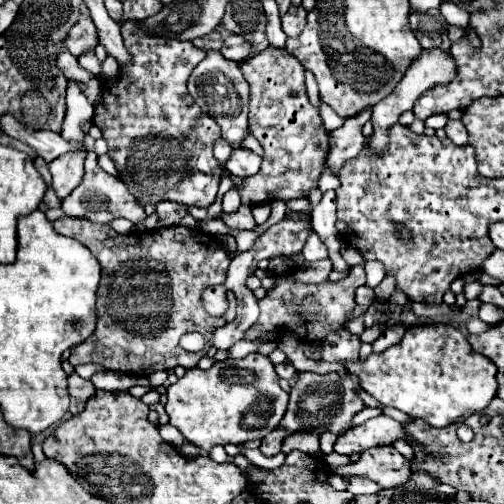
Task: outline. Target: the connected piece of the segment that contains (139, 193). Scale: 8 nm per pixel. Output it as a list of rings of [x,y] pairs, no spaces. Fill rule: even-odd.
[[[133,21],[121,23],[121,35],[125,47],[133,55],[133,63],[121,67],[119,79],[103,87],[101,105],[95,109],[93,123],[103,131],[103,139],[109,145],[109,157],[115,163],[121,181],[139,199],[141,205],[157,205],[159,201],[175,201],[181,205],[209,207],[219,189],[221,163],[213,157],[213,143],[221,137],[221,127],[215,119],[205,115],[187,91],[187,79],[191,71],[205,59],[205,51],[197,49],[189,41],[177,41],[167,37],[151,37]]]

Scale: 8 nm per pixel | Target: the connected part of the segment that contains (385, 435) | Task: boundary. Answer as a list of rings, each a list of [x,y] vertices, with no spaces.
[[[379,415],[339,437],[335,443],[335,451],[341,455],[353,455],[363,453],[371,447],[393,445],[399,439],[407,439],[403,425],[387,415]]]

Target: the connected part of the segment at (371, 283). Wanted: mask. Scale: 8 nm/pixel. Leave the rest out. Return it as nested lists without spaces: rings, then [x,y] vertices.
[[[367,261],[365,263],[365,273],[367,273],[367,283],[365,285],[371,287],[371,289],[375,289],[385,277],[385,269],[379,261]]]

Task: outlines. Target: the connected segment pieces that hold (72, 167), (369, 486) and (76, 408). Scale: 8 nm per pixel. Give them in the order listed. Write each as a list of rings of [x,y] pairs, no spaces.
[[[63,155],[49,163],[49,171],[53,175],[53,189],[57,197],[63,201],[71,195],[71,191],[81,183],[83,177],[83,161],[85,155]]]
[[[349,477],[349,491],[353,495],[371,495],[371,493],[379,493],[381,487],[365,477]]]
[[[77,373],[69,375],[67,381],[69,381],[67,391],[69,391],[69,397],[71,397],[71,407],[69,407],[69,411],[71,411],[73,415],[77,415],[77,413],[81,413],[81,411],[85,409],[87,399],[91,399],[91,397],[95,395],[95,387],[93,387],[91,381],[81,379]]]

